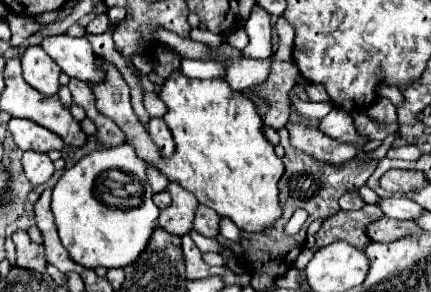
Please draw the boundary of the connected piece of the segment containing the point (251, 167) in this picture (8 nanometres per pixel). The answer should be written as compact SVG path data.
M100 57L98 61L108 69L108 81L104 81L104 85L92 85L98 99L96 107L124 131L126 141L140 159L164 173L170 183L176 181L190 191L200 205L214 209L220 217L228 217L242 231L262 233L282 217L278 181L284 175L284 163L276 157L274 147L262 133L262 117L256 105L244 93L232 91L230 85L220 79L188 79L176 69L160 91L160 99L168 107L164 121L176 141L176 153L164 159L132 111L130 89L120 77L120 71Z

